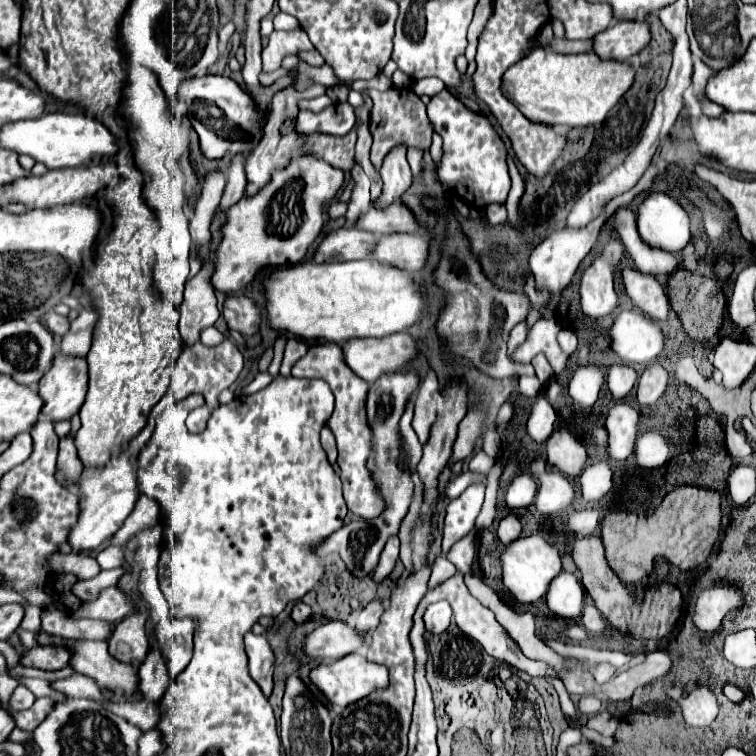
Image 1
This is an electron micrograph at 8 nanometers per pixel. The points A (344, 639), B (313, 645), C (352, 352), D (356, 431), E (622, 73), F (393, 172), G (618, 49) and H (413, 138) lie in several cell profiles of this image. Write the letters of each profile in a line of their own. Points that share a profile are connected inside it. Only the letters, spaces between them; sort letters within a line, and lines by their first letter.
A B
C
D
E
F
G
H

